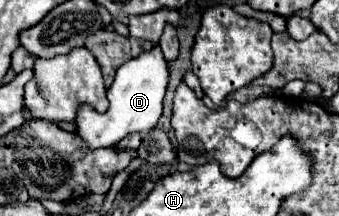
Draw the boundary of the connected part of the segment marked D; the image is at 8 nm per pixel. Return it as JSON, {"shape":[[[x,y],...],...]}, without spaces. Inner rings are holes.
{"shape":[[[157,44],[153,46],[153,50],[143,52],[141,56],[125,62],[117,70],[113,86],[107,90],[107,98],[109,98],[107,112],[99,114],[99,112],[93,112],[93,108],[89,106],[79,108],[79,114],[77,114],[79,132],[77,134],[87,142],[91,150],[95,150],[95,148],[115,146],[131,132],[149,132],[151,128],[157,126],[157,120],[163,114],[163,98],[167,92],[167,84],[169,84],[169,68]]]}

